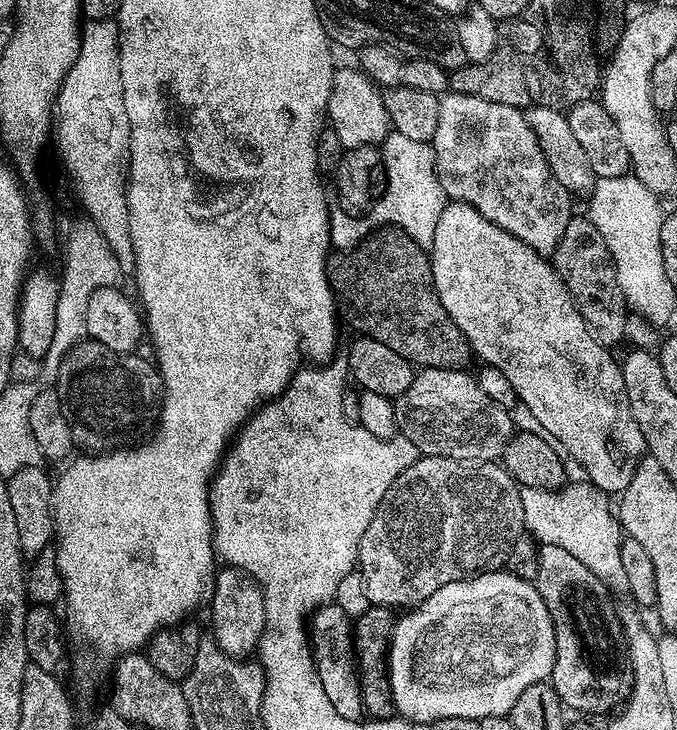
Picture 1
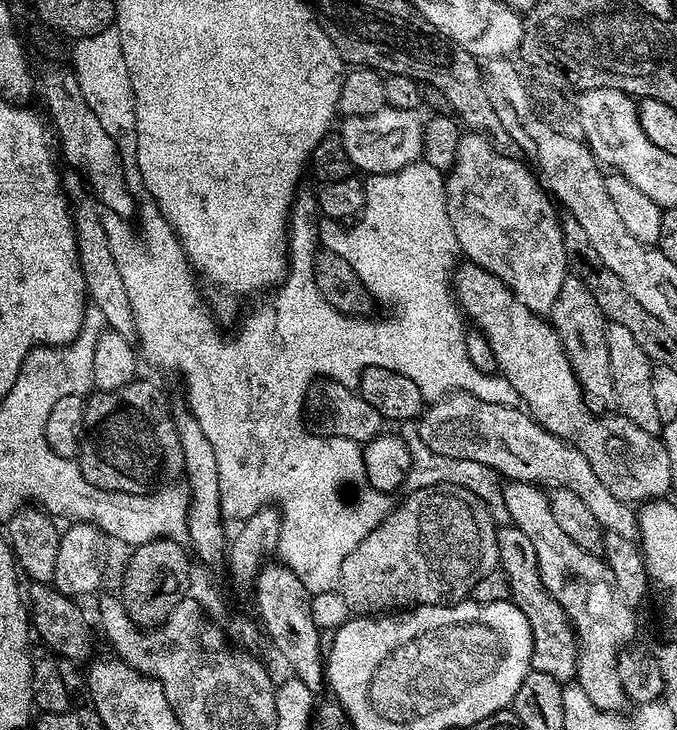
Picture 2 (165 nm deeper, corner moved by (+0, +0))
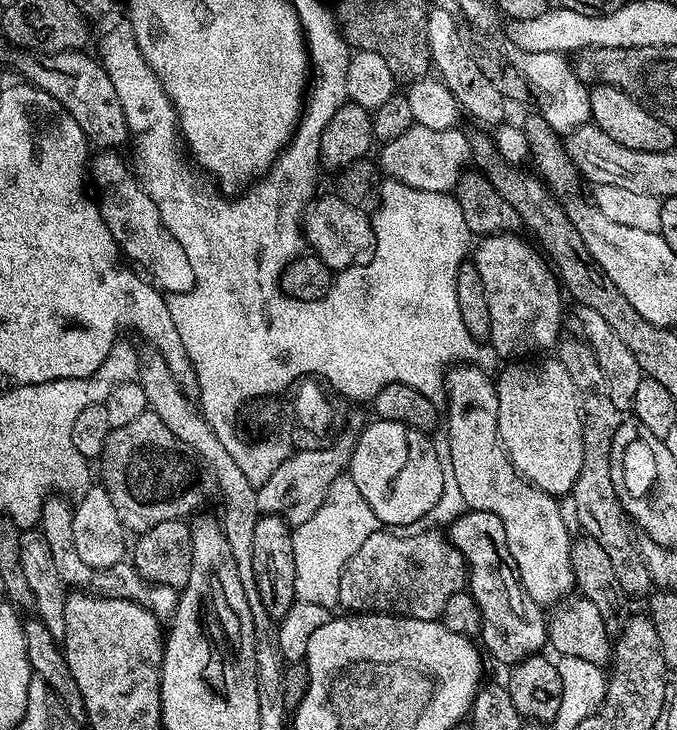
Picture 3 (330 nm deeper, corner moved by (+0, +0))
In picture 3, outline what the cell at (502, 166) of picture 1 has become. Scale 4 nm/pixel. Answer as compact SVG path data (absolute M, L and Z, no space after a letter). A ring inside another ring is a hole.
M508 230L485 235L481 240L484 241L477 248L475 245L470 260L478 266L482 286L486 286L486 303L490 306L488 340L497 357L528 358L543 353L543 348L555 349L562 336L562 288L547 259L527 239L519 240Z

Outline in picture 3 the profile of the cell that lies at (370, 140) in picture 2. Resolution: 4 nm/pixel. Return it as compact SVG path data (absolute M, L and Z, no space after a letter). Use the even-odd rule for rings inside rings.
M413 123L411 128L407 128L398 138L385 140L379 145L380 160L378 168L389 180L398 180L408 186L414 186L418 190L430 190L431 192L451 193L456 187L462 173L469 167L472 158L472 147L468 145L468 137L459 127L444 129L441 132L432 130L427 126Z

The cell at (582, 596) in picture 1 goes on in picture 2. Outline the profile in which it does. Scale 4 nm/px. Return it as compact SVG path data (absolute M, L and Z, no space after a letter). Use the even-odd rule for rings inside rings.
M507 527L496 529L496 545L500 551L498 568L508 580L508 594L512 603L522 610L522 614L526 614L526 622L530 622L533 669L550 674L550 678L561 682L571 681L576 676L576 633L564 608L544 589L538 558L534 554L534 546L530 546L530 538L526 538L526 534L522 534L518 527Z

